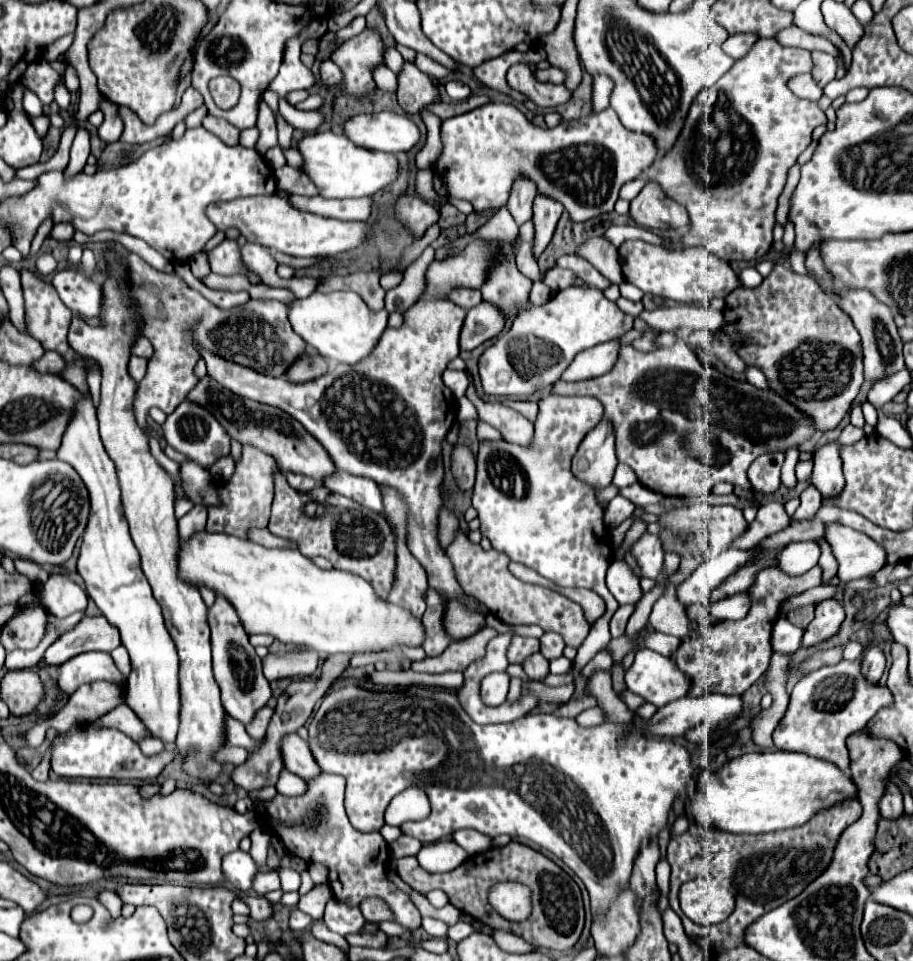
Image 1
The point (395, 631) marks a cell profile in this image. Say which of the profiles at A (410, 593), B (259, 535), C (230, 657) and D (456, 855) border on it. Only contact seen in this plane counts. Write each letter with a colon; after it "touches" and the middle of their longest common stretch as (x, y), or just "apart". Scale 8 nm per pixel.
A: touches (404, 608)
B: touches (269, 547)
C: touches (235, 613)
D: apart

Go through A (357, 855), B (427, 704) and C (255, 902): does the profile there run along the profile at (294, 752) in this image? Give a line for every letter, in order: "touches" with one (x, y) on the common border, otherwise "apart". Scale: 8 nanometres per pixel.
A: touches (314, 777)
B: touches (311, 755)
C: apart

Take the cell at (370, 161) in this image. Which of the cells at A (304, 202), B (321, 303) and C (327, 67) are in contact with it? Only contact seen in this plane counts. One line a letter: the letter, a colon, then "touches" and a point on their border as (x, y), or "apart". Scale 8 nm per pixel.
A: touches (342, 198)
B: apart
C: apart

